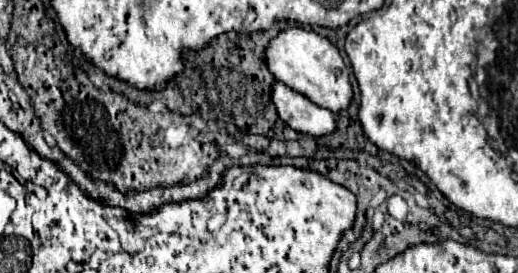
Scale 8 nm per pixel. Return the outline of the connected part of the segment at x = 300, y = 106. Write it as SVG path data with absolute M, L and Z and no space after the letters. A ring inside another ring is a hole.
M278 80L272 82L272 102L278 110L278 116L298 132L322 136L336 128L334 114L330 110L314 104L304 94L288 88Z

